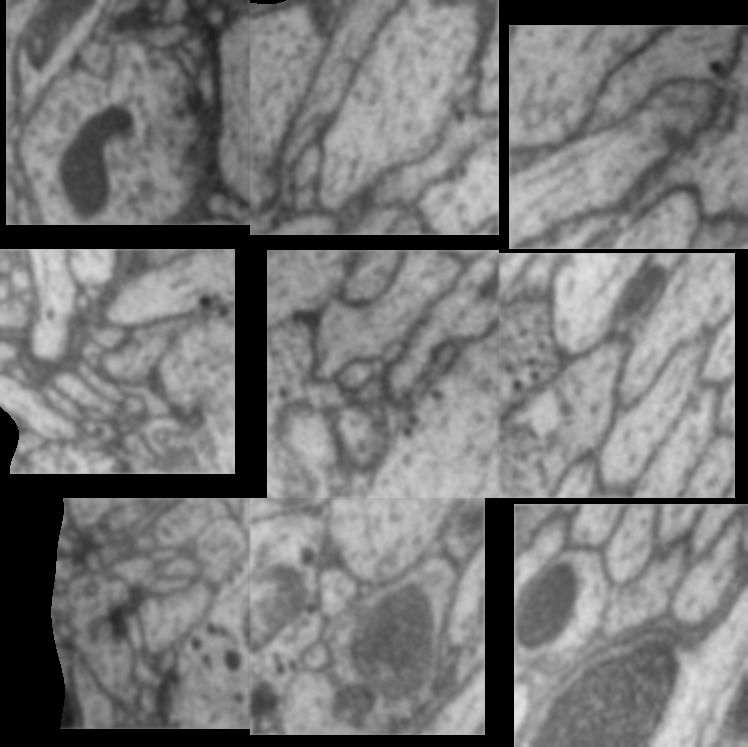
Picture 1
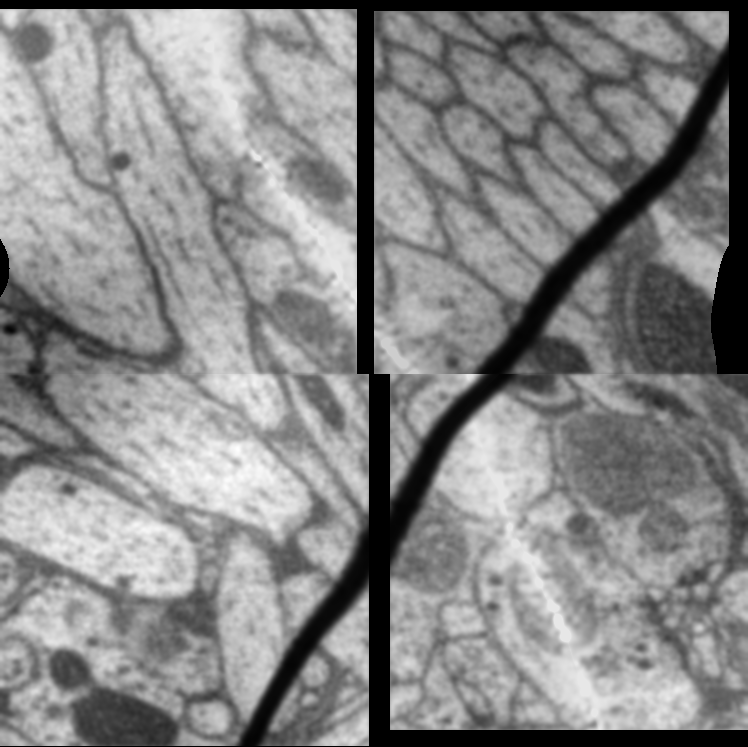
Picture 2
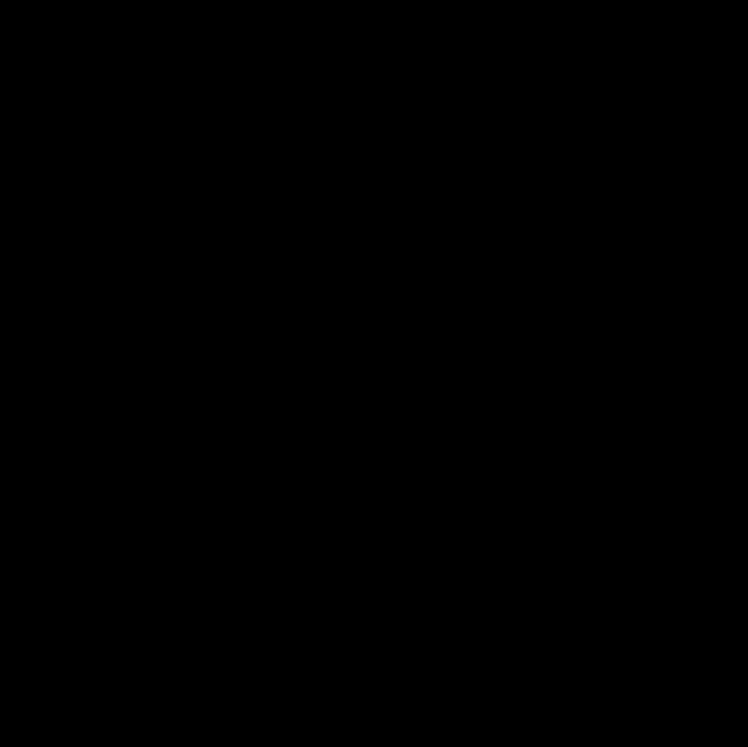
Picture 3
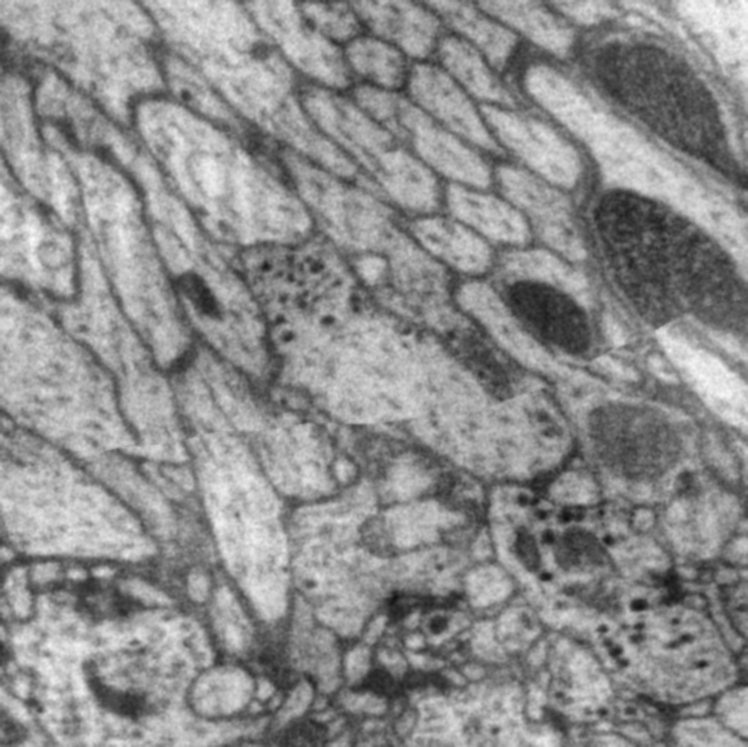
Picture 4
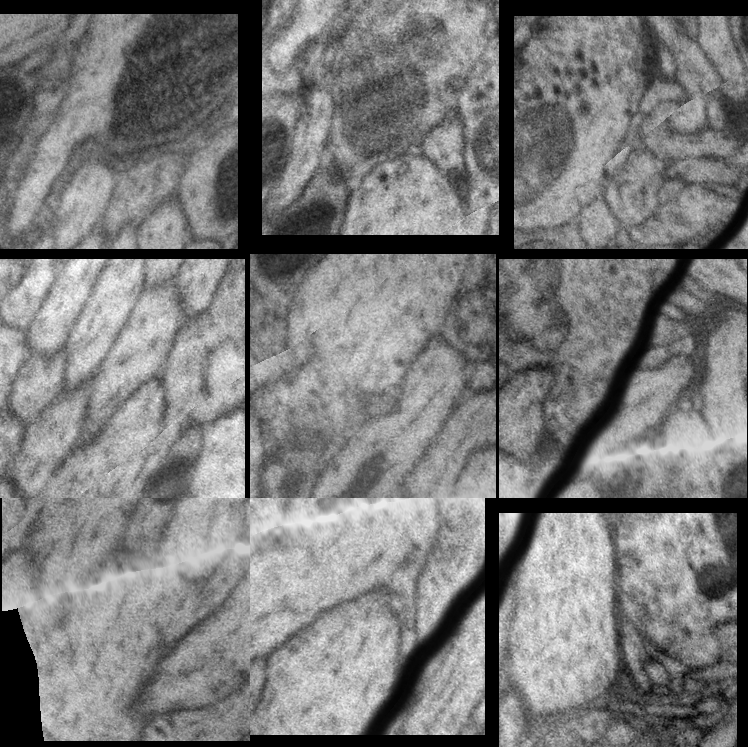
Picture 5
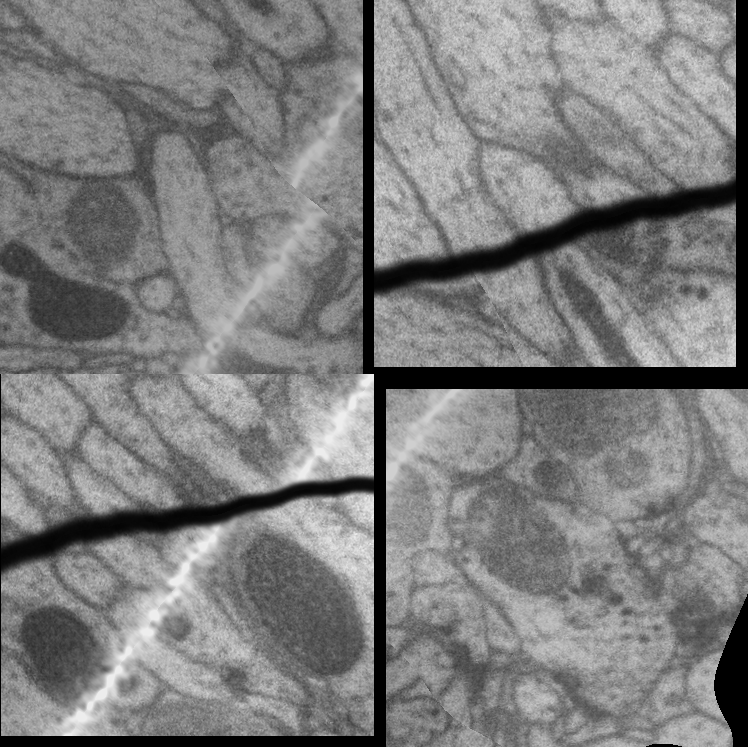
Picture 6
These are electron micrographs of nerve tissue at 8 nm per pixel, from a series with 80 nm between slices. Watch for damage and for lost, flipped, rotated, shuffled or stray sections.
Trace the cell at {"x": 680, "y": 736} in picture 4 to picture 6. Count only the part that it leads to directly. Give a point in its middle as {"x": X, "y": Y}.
{"x": 695, "y": 740}

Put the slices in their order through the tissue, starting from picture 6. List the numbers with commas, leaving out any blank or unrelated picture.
6, 2, 5, 1, 4

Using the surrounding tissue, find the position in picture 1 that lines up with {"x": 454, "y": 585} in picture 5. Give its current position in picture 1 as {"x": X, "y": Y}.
{"x": 408, "y": 147}

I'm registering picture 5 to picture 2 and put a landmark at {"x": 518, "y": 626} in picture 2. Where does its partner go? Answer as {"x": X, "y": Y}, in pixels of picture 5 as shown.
{"x": 559, "y": 186}

